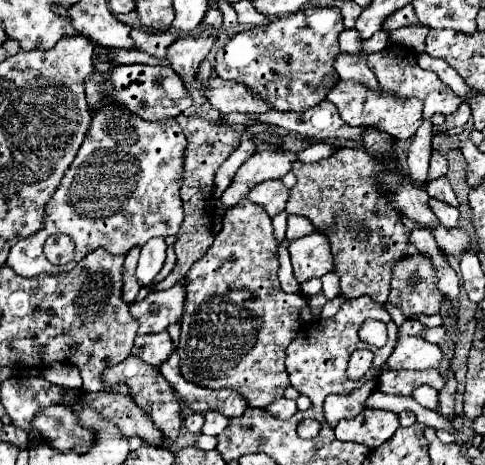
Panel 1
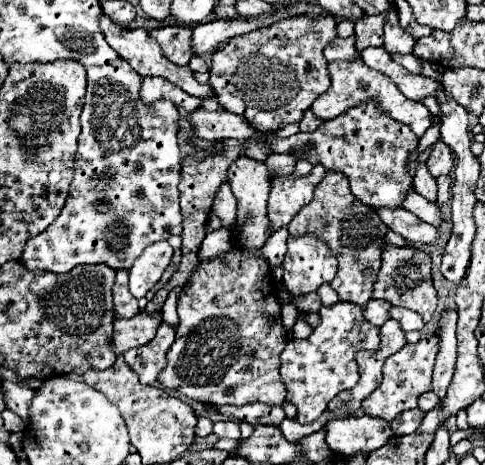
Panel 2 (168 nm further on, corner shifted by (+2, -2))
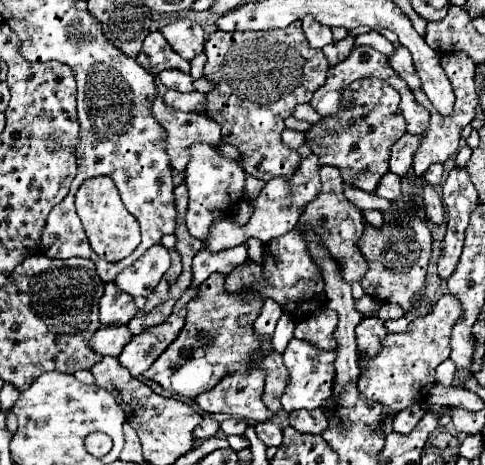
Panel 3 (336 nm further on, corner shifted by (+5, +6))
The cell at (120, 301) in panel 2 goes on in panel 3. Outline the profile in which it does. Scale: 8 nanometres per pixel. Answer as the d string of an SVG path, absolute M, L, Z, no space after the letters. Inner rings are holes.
M108 282L104 286L104 296L100 300L100 322L102 326L124 326L136 316L136 306L130 296L126 296L116 284Z

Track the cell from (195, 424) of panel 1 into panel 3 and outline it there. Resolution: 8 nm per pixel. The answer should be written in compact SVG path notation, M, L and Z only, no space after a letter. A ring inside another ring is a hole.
M204 416L202 424L198 424L198 428L194 428L194 438L214 438L218 430L220 430L220 424L216 420L212 420L210 416Z

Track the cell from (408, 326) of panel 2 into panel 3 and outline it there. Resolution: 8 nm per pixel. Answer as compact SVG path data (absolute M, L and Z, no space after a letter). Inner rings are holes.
M362 296L360 300L356 300L354 302L354 308L360 312L360 314L368 314L368 312L372 312L372 310L376 310L380 304L378 302L374 302L374 300L370 300L370 296Z

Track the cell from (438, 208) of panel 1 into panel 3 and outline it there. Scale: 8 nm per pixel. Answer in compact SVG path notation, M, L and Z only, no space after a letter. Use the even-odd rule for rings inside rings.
M388 172L386 176L382 176L378 188L376 188L376 194L386 198L386 200L398 200L402 196L402 180L400 176L396 176L394 172Z

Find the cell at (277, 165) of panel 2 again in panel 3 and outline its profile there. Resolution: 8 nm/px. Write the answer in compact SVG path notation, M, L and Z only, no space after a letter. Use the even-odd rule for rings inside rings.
M286 128L282 132L282 140L286 140L292 148L300 148L304 142L306 142L306 136L304 132L298 132L298 130L292 130L292 128Z

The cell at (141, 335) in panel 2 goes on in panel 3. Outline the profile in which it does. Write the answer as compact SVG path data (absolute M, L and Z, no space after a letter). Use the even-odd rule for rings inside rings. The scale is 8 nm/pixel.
M122 326L122 328L100 328L90 340L90 348L100 356L118 358L122 348L126 346L126 342L130 338L132 336L130 336L130 330L126 326Z

